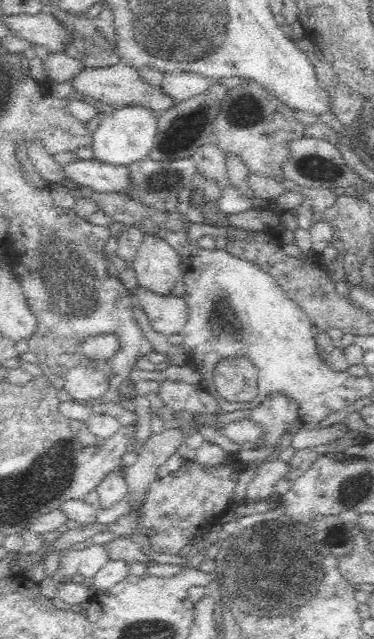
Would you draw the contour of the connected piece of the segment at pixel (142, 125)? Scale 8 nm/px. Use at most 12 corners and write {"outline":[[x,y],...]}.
{"outline":[[143,106],[102,116],[95,160],[148,160],[159,114]]}

